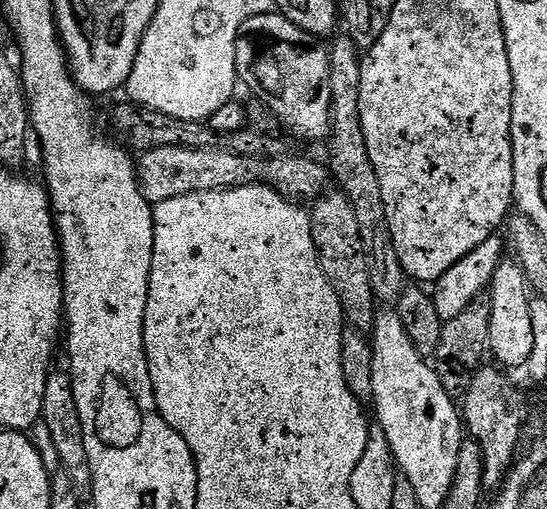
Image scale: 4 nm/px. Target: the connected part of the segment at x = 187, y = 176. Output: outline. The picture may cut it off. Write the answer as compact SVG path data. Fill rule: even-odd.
M226 147L156 149L141 154L140 164L137 166L138 180L141 182L142 194L155 206L162 205L165 201L174 201L177 197L186 197L197 189L217 191L233 189L235 185L255 183L272 185L283 194L291 194L296 199L298 196L314 199L321 196L325 190L324 181L310 159L290 157L286 162L258 160L257 156L239 157L230 153Z

